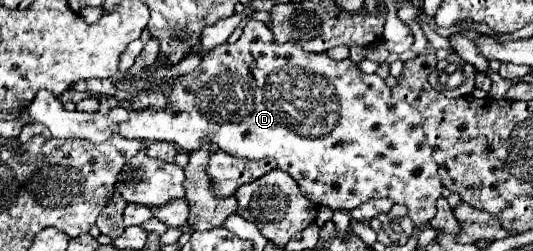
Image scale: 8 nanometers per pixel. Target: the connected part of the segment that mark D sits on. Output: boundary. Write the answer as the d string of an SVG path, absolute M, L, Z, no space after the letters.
M248 21L236 43L214 47L202 57L202 63L192 73L178 77L168 91L168 103L164 107L148 107L140 111L114 107L106 115L66 111L58 97L52 97L52 93L42 89L18 119L34 119L36 123L46 125L52 137L58 139L86 139L102 143L118 133L146 143L176 143L188 153L210 143L218 145L232 157L268 157L274 159L282 171L292 175L300 185L300 191L316 205L326 205L334 211L350 211L368 199L388 197L392 203L408 209L416 227L426 225L434 217L436 199L442 195L438 165L432 159L430 145L426 143L420 111L396 101L382 77L362 73L350 59L334 61L326 53L308 53L296 43L276 43L272 31L262 21Z

